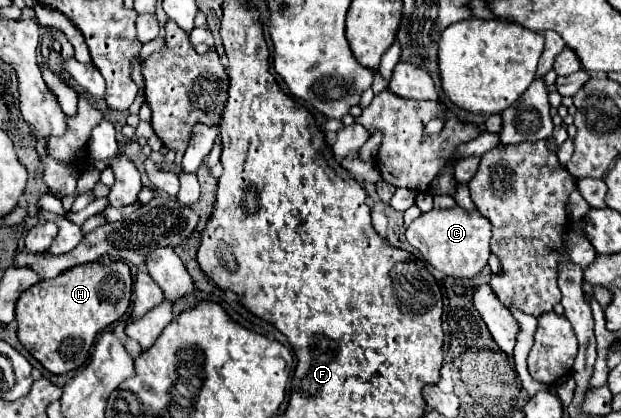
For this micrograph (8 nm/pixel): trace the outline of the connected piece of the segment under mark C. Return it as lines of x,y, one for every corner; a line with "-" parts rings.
431,209
407,227
407,241
421,251
421,255
441,273
457,279
471,279
483,271
491,255
491,223
479,211

